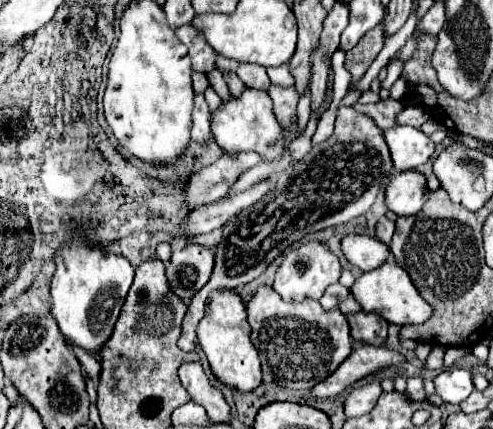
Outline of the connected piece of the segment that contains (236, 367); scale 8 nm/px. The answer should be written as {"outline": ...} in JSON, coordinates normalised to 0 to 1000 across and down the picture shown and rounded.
{"outline":[[[434,678],[426,688],[426,720],[402,758],[402,795],[422,832],[434,879],[458,902],[503,916],[531,893],[531,860],[519,809],[507,795],[507,758],[499,748],[499,716],[475,678]]]}

